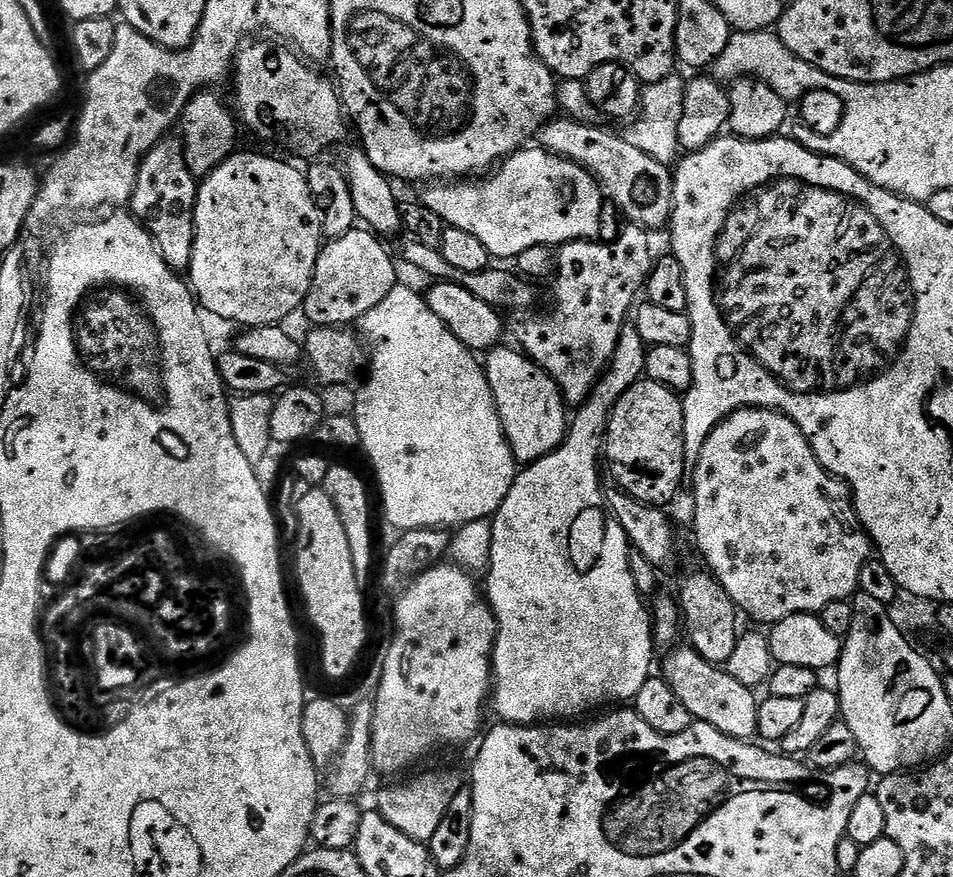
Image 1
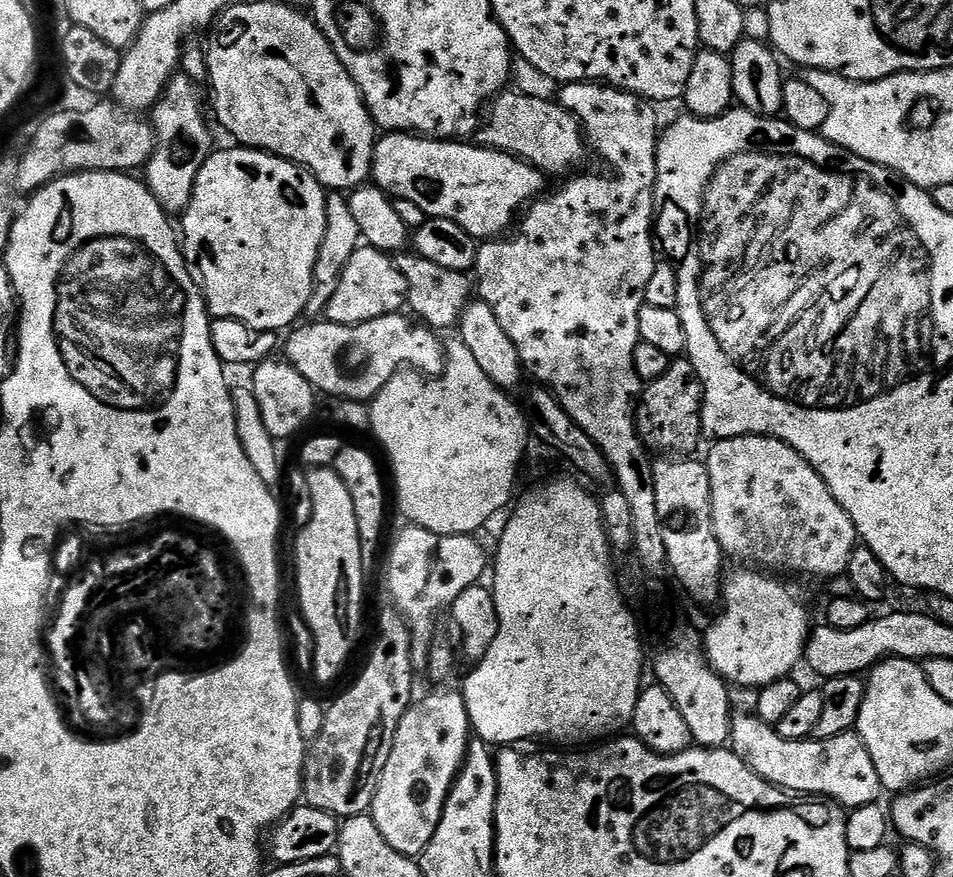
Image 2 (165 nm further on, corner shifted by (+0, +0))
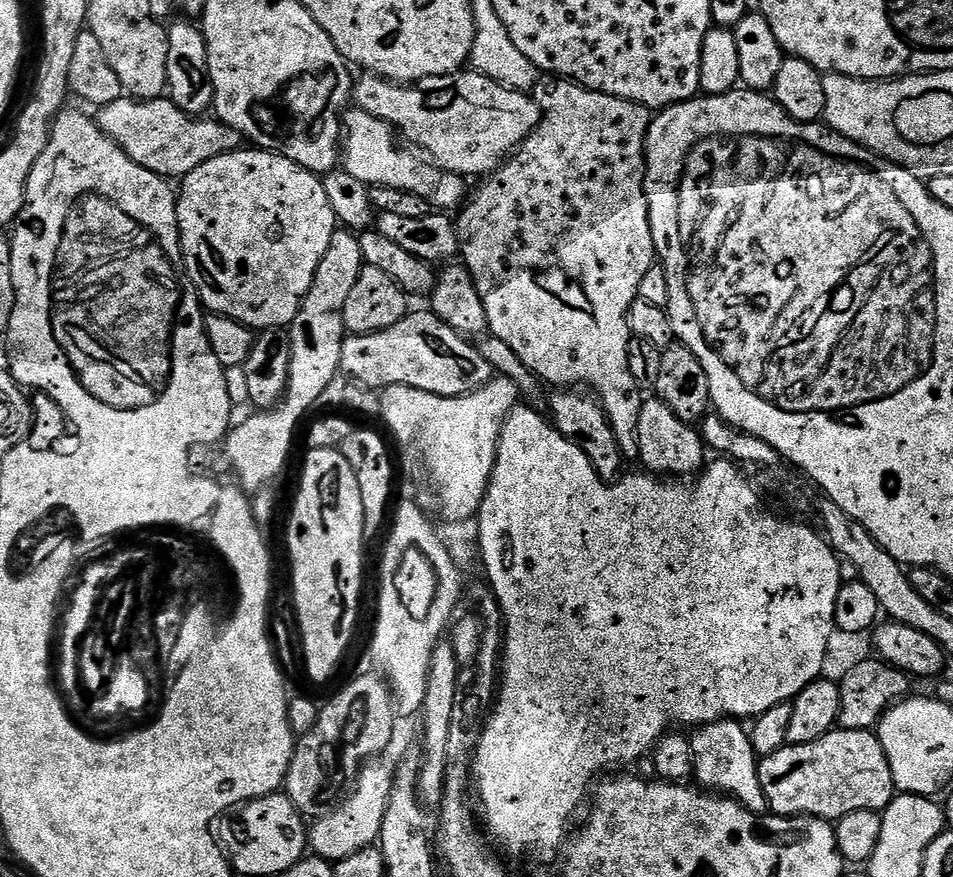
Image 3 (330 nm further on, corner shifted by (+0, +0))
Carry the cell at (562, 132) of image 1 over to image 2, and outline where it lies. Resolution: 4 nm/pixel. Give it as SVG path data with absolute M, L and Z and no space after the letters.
M508 90L495 97L492 106L488 125L485 128L483 125L478 132L478 140L483 147L497 148L500 152L518 156L549 177L567 177L576 170L571 168L576 168L583 162L584 148L586 152L584 130L580 126L580 121L556 100L530 98L521 92Z

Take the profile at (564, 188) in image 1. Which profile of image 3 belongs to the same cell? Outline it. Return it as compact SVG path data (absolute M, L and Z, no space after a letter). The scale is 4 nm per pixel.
M352 106L343 113L342 167L354 174L358 182L374 188L390 186L394 190L418 194L418 198L426 198L426 202L436 210L459 209L466 200L465 177L439 168L435 162L417 154L411 147L400 148L399 143L396 129L384 120L374 118L366 110Z

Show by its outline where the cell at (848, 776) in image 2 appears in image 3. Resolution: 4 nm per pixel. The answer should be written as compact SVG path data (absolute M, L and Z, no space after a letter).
M840 728L826 733L818 742L788 744L772 756L759 761L762 790L768 799L769 809L778 816L816 816L819 820L835 822L846 814L858 810L883 813L897 791L892 781L890 763L883 752L877 733L859 728Z

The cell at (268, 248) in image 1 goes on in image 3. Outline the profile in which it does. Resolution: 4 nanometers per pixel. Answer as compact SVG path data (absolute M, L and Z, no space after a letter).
M237 150L227 152L218 158L210 158L198 170L194 170L189 176L183 177L181 188L178 188L176 213L178 214L178 226L180 227L180 250L184 254L184 270L196 287L196 295L200 297L201 305L209 313L217 316L229 316L240 324L253 330L267 330L269 328L283 329L291 325L292 320L298 314L300 304L304 301L304 295L310 290L314 282L314 274L320 265L320 259L326 254L330 246L330 238L338 231L338 221L334 210L330 210L330 202L326 199L323 179L317 173L308 171L300 164L277 154L272 150L251 150L244 152Z

